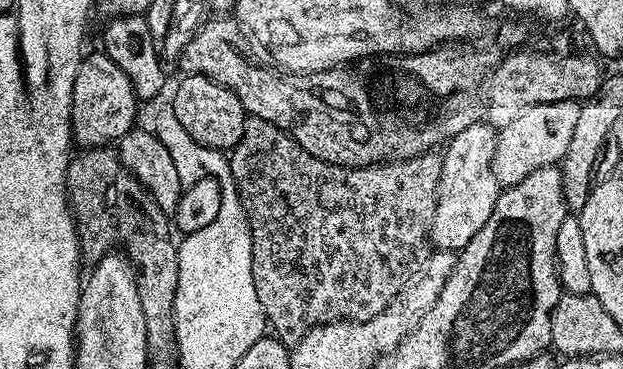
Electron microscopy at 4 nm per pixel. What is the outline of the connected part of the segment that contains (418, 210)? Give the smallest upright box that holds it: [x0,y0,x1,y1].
[230,116,442,348]

